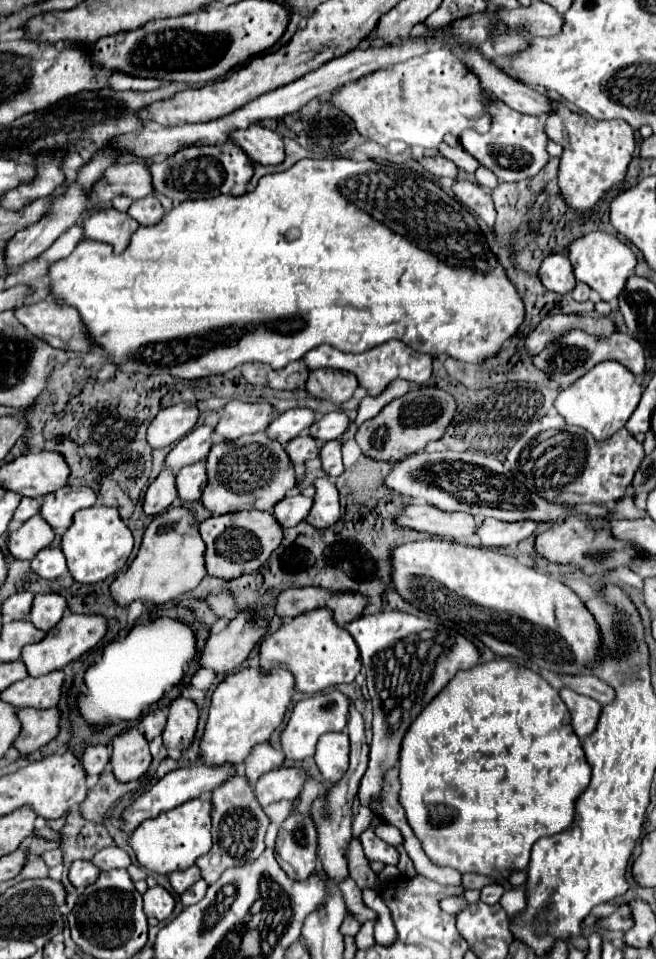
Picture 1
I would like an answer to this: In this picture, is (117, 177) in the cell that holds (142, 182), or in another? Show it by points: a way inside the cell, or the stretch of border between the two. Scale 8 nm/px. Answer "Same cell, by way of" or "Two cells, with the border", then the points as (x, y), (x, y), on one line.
Same cell, by way of (130, 179)

